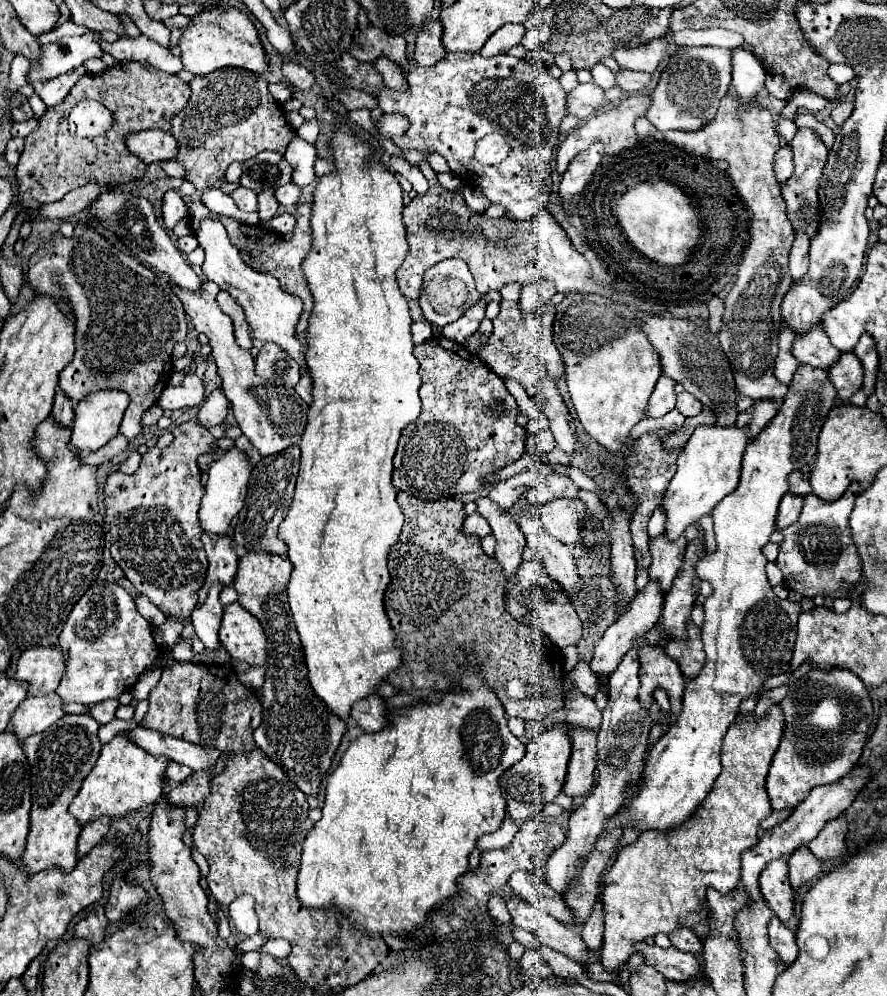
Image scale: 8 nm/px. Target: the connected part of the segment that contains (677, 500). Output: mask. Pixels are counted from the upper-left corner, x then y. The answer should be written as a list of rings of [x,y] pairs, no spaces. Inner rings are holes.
[[[697,427],[677,457],[677,473],[671,479],[663,495],[665,511],[665,535],[675,541],[685,533],[689,525],[697,525],[703,515],[711,513],[713,507],[729,493],[737,489],[741,475],[741,459],[747,447],[747,427]]]

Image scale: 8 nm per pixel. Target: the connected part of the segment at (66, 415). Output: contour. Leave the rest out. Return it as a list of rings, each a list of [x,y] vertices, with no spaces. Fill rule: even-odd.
[[[57,391],[55,395],[55,405],[53,405],[53,411],[51,415],[61,423],[61,425],[71,425],[73,423],[73,403],[71,399],[63,393],[63,391]]]

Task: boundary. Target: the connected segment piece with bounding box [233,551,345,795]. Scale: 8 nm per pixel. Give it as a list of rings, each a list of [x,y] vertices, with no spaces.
[[[247,551],[243,557],[239,557],[239,571],[233,579],[233,587],[239,593],[239,603],[261,621],[271,645],[265,683],[259,691],[263,723],[255,731],[255,743],[305,795],[317,795],[321,779],[329,771],[331,759],[345,733],[345,723],[325,709],[307,683],[303,647],[297,629],[293,627],[293,617],[289,615],[289,605],[285,599],[289,575],[291,563],[285,555]]]

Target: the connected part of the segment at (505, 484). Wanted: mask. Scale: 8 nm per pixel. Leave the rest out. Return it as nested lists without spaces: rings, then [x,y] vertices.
[[[523,471],[523,473],[511,477],[511,479],[507,479],[507,481],[499,481],[499,483],[495,483],[495,485],[491,485],[487,497],[489,497],[493,503],[497,503],[503,511],[509,511],[509,509],[519,501],[519,497],[521,497],[529,487],[541,483],[541,479],[543,479],[543,477],[541,477],[539,473]]]

